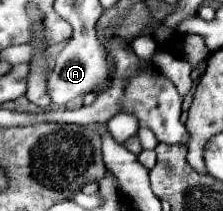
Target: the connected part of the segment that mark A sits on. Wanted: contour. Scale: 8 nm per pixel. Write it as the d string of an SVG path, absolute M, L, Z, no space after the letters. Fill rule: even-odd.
M91 27L91 29L81 29L79 33L73 31L71 39L67 41L67 45L63 47L63 51L57 57L57 63L55 63L53 71L49 73L47 87L49 87L49 95L51 95L53 103L65 105L65 103L69 103L71 99L75 99L79 95L99 91L109 81L111 81L109 53L103 47L103 43L97 39L95 27ZM93 43L95 43L95 47L93 47Z

